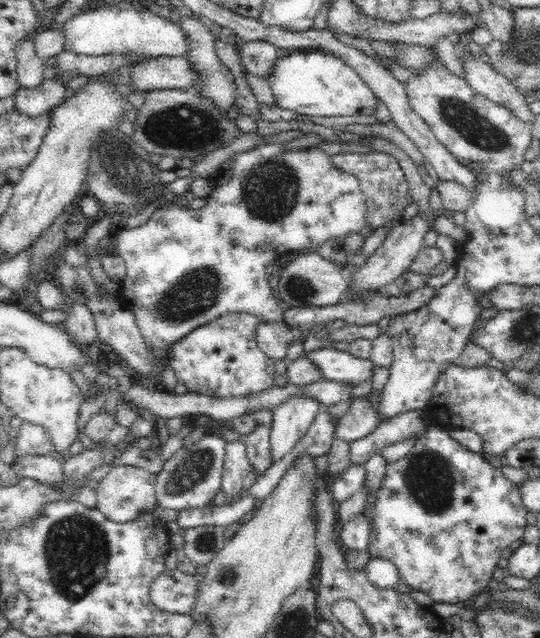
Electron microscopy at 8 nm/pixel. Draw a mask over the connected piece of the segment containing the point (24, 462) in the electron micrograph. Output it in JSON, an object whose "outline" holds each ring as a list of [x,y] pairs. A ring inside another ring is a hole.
{"outline":[[[24,453],[18,457],[20,478],[34,478],[50,485],[63,485],[61,463],[52,455]]]}

